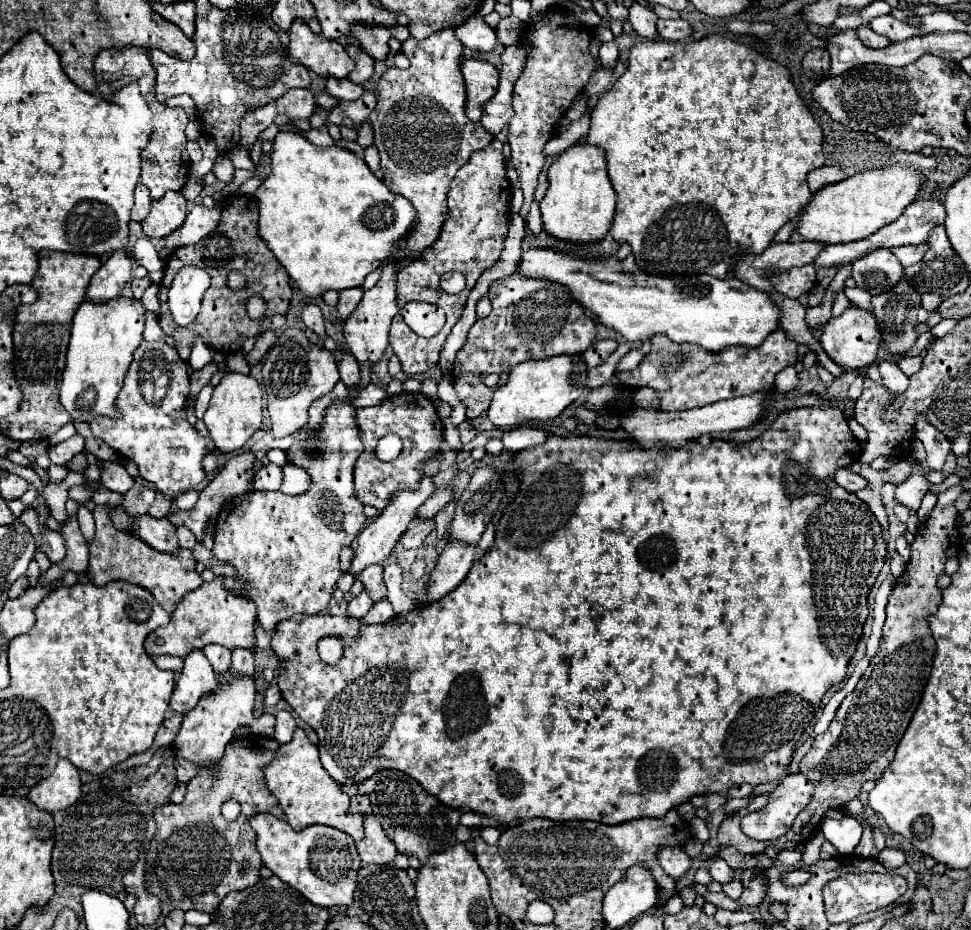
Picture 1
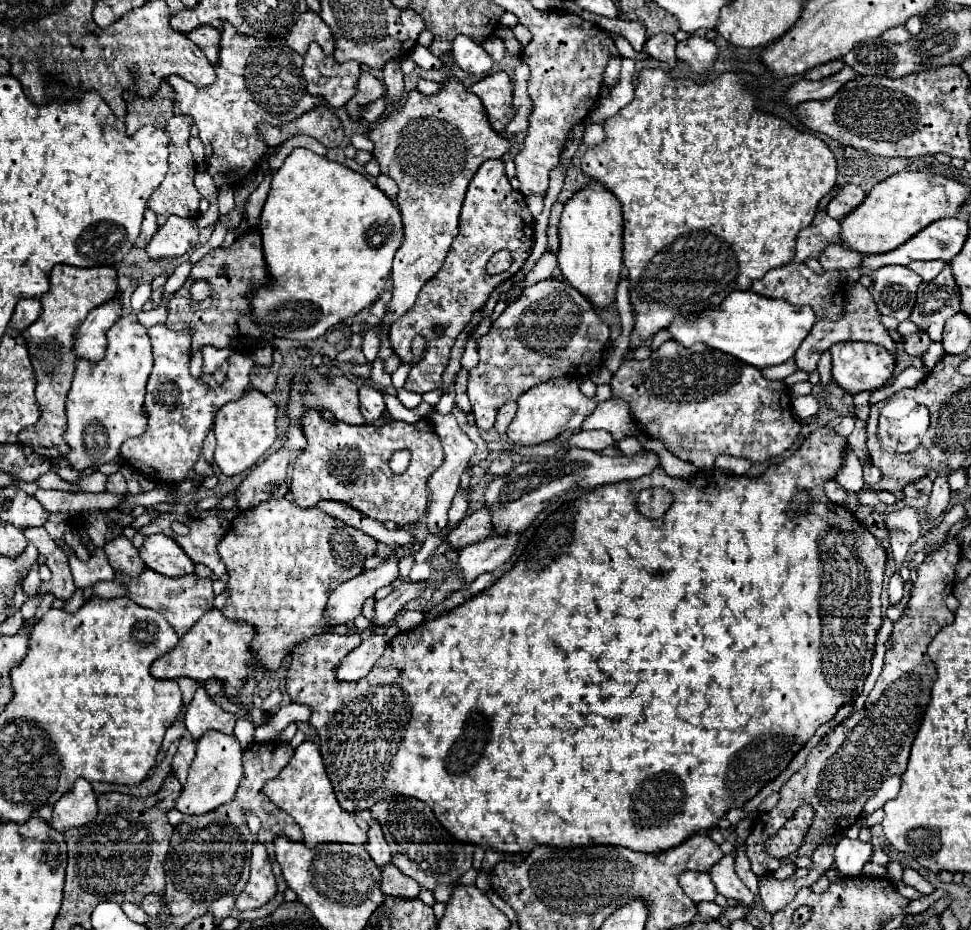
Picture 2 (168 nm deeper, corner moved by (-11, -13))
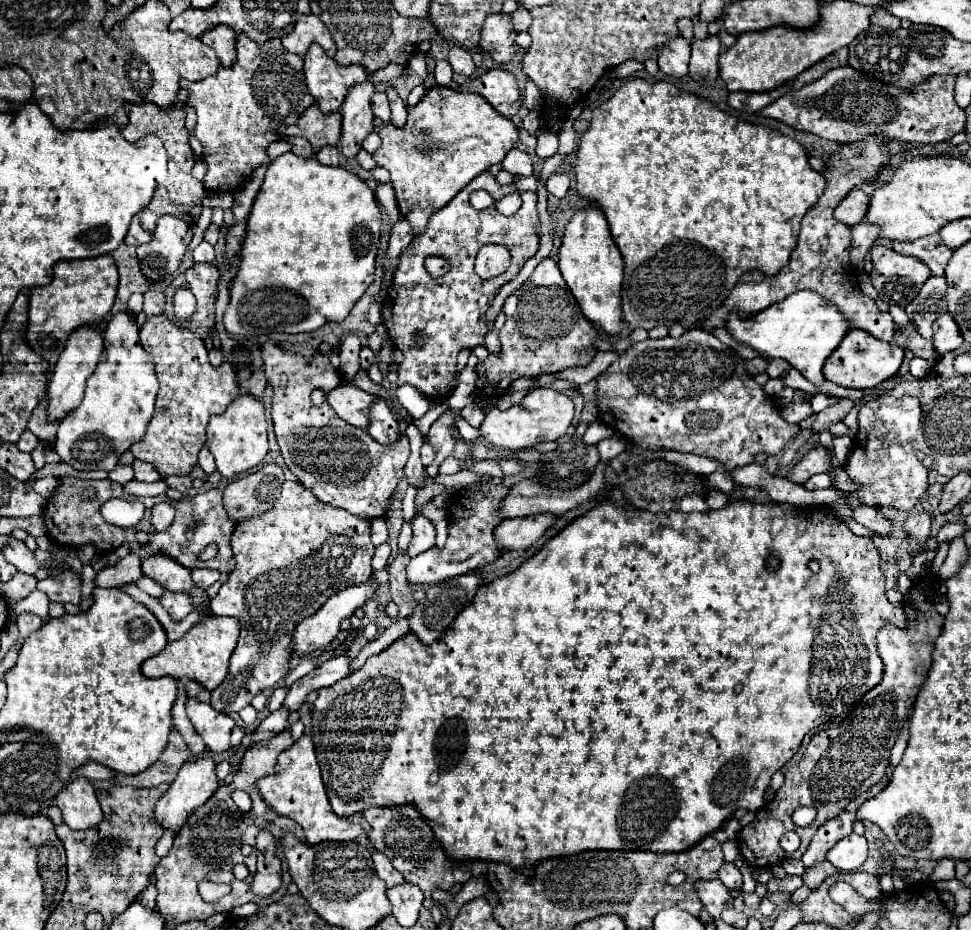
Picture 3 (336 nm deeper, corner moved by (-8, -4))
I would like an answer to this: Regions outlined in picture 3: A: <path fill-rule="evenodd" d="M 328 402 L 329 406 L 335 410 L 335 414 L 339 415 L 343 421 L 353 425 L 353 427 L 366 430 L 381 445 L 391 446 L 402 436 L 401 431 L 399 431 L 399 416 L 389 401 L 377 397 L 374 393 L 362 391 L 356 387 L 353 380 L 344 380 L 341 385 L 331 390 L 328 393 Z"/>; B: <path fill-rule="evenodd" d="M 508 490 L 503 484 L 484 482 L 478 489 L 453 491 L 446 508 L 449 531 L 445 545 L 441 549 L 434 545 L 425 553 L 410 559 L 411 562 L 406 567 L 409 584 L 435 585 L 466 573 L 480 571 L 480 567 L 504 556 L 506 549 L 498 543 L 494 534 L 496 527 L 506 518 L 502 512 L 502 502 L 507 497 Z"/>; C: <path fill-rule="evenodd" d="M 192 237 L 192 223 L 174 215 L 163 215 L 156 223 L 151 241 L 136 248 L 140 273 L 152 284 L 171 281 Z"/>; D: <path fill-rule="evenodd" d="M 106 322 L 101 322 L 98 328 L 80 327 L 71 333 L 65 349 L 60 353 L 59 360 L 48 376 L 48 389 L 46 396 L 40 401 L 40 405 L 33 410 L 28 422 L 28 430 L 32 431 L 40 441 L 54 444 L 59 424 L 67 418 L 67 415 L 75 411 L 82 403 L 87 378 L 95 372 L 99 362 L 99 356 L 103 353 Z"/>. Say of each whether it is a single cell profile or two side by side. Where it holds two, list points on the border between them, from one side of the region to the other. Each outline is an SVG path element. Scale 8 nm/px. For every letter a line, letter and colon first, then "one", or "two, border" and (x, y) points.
A: two, border (377, 397), (371, 403), (366, 430)
B: one
C: one
D: two, border (45, 397), (47, 419), (58, 424)

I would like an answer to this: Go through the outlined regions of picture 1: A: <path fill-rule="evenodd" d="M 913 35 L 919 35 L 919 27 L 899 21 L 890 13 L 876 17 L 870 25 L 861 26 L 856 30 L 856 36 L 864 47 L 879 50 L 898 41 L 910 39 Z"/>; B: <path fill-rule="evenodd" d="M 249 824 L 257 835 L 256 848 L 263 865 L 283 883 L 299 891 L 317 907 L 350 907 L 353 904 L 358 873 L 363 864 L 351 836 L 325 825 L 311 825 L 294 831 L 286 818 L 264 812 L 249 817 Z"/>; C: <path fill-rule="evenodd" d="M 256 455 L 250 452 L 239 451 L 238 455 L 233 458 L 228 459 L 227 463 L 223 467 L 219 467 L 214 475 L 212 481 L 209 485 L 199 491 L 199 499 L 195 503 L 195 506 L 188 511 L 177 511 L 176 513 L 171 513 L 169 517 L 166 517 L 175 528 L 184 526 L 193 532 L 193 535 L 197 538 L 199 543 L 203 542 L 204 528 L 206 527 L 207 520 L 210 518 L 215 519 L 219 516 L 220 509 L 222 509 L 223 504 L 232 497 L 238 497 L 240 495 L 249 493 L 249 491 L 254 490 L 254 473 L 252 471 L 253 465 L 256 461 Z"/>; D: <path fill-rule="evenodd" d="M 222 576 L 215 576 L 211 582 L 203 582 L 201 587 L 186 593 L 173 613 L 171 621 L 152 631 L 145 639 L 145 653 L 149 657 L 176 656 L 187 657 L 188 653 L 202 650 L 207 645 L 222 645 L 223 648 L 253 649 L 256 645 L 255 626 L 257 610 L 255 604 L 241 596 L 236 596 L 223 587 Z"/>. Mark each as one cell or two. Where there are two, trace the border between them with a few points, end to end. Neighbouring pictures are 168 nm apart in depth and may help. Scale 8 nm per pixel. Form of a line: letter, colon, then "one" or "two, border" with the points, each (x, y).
A: two, border (868, 26), (879, 34), (885, 35), (892, 43)
B: one
C: one
D: one

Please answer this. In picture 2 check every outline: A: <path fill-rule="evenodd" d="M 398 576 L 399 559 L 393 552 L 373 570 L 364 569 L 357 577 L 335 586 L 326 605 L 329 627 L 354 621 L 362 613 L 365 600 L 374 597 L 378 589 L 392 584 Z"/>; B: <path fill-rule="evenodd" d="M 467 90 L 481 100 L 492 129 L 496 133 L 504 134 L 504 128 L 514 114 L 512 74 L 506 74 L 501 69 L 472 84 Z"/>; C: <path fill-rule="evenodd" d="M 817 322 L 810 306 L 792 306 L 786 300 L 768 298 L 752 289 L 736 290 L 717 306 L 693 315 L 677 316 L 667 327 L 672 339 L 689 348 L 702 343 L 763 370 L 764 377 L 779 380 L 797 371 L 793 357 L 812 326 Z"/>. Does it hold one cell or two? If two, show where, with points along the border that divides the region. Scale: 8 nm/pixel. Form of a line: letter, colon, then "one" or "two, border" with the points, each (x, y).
A: one
B: one
C: two, border (792, 357), (777, 364), (762, 369)

